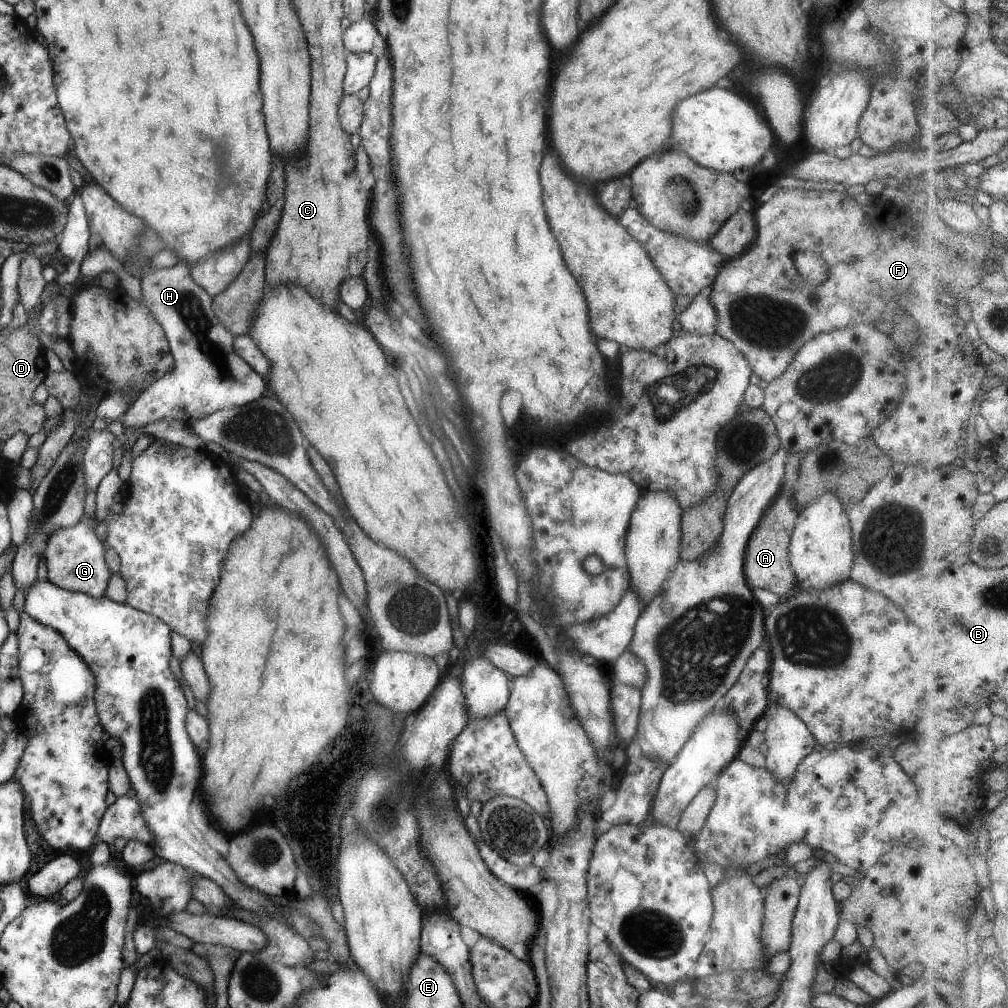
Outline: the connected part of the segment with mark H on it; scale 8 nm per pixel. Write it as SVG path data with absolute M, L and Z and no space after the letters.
M131 246L120 262L138 274L141 300L161 326L173 360L173 368L142 390L123 413L123 428L141 428L163 418L186 424L262 396L267 388L266 378L256 374L235 354L235 336L217 320L212 298L193 282L187 264L177 262L171 268L152 268L151 257L145 258L137 246Z

